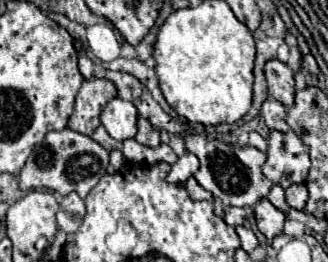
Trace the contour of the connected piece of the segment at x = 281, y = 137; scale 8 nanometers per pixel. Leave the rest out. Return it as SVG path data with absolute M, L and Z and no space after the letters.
M272 131L268 139L268 159L262 167L264 175L284 189L294 183L304 183L310 169L308 147L296 137L296 133Z

